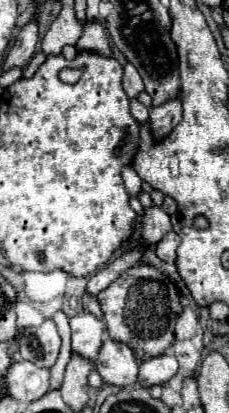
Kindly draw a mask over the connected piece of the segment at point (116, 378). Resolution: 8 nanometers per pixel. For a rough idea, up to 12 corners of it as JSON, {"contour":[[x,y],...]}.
{"contour":[[105,340],[95,370],[105,384],[131,386],[139,362],[127,344]]}

